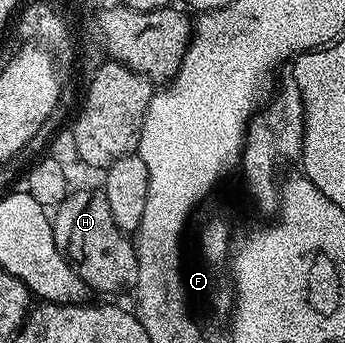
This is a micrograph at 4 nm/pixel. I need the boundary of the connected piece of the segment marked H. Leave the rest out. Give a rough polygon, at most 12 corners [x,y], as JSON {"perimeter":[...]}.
{"perimeter":[[101,189],[67,194],[54,243],[102,294],[133,291],[138,247]]}

